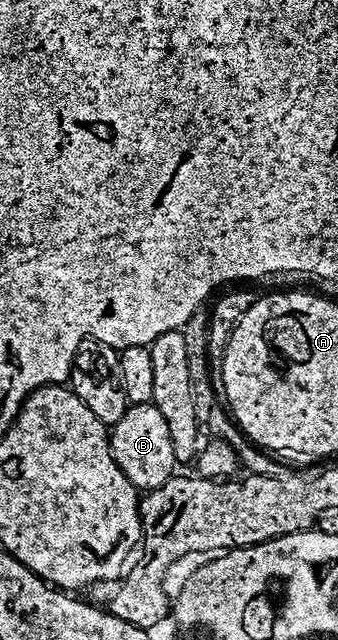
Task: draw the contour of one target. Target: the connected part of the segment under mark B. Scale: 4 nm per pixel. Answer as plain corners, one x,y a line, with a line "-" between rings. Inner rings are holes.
130,404
123,418
111,425
109,449
123,474
127,474
138,490
163,486
163,482
174,475
175,461
171,450
171,433
167,431
167,418
159,414
154,404

